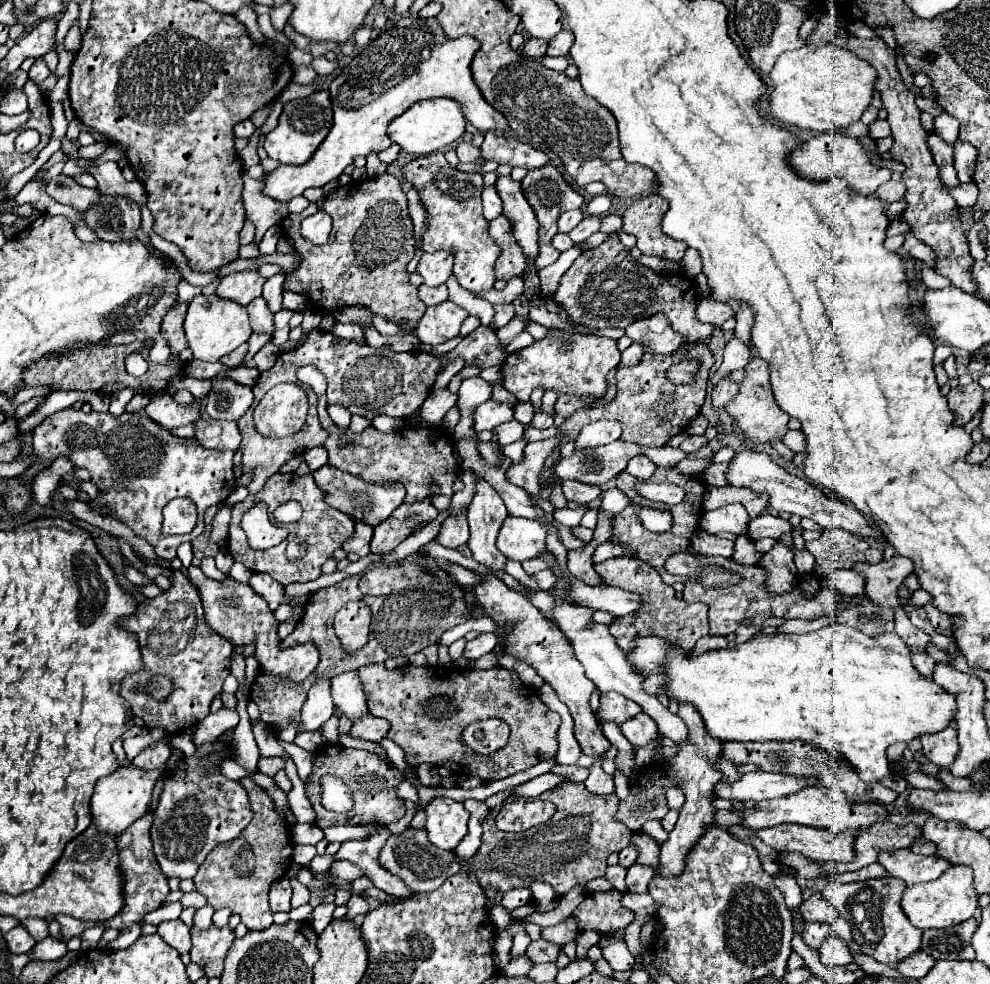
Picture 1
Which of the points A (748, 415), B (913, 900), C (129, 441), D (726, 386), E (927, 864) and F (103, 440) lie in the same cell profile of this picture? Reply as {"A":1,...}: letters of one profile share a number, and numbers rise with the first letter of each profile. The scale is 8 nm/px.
{"A":1,"B":2,"C":3,"D":4,"E":5,"F":3}

